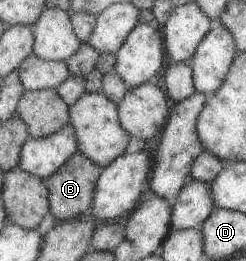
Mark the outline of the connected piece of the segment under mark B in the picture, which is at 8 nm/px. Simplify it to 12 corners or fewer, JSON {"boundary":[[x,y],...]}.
{"boundary":[[78,152],[51,176],[49,214],[73,221],[91,204],[102,167]]}

